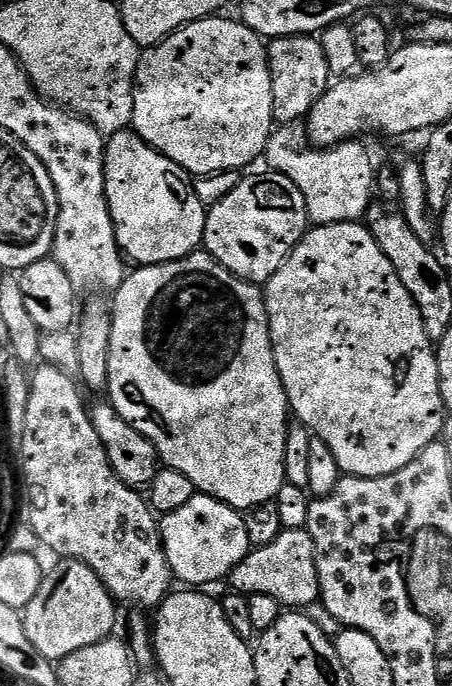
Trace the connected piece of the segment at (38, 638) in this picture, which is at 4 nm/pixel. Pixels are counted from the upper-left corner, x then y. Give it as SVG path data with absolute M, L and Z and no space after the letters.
M64 560L53 572L45 575L38 594L23 605L26 637L38 653L50 661L59 662L74 654L74 650L82 650L86 646L94 646L94 642L109 639L116 624L116 608L117 601L112 599L90 566L77 560Z

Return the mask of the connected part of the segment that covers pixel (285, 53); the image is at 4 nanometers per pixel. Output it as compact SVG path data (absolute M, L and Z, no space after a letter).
M315 35L283 36L267 45L268 65L272 75L274 121L277 125L295 125L310 114L312 107L326 94L330 73L326 62L326 50Z

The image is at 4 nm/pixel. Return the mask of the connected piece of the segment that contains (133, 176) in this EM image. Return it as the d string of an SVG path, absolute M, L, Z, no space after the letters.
M135 130L115 132L112 136L107 137L104 145L104 173L106 174L106 202L110 206L110 218L114 226L116 241L118 242L121 253L123 253L131 263L133 260L133 265L143 266L145 264L165 264L166 262L174 262L175 260L186 258L190 253L197 251L197 249L203 245L204 227L206 226L208 213L205 204L198 198L193 177L185 168L178 166L170 158L166 158L157 148L150 147Z

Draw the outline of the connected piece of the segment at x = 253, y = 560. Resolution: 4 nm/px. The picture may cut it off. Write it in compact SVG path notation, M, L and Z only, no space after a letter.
M289 528L280 532L270 546L253 548L238 566L234 566L230 588L241 596L266 594L266 598L274 598L288 610L306 610L317 603L320 598L318 562L314 554L314 538L310 538L308 529Z

